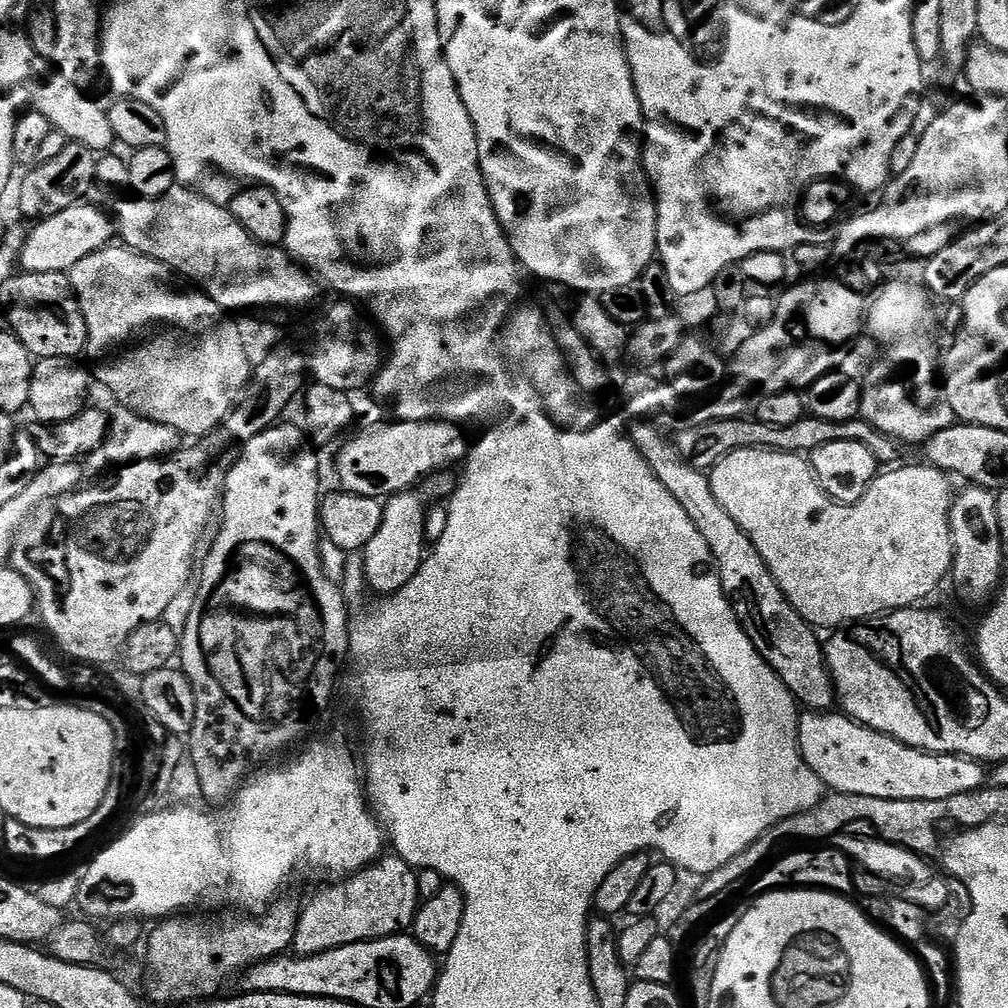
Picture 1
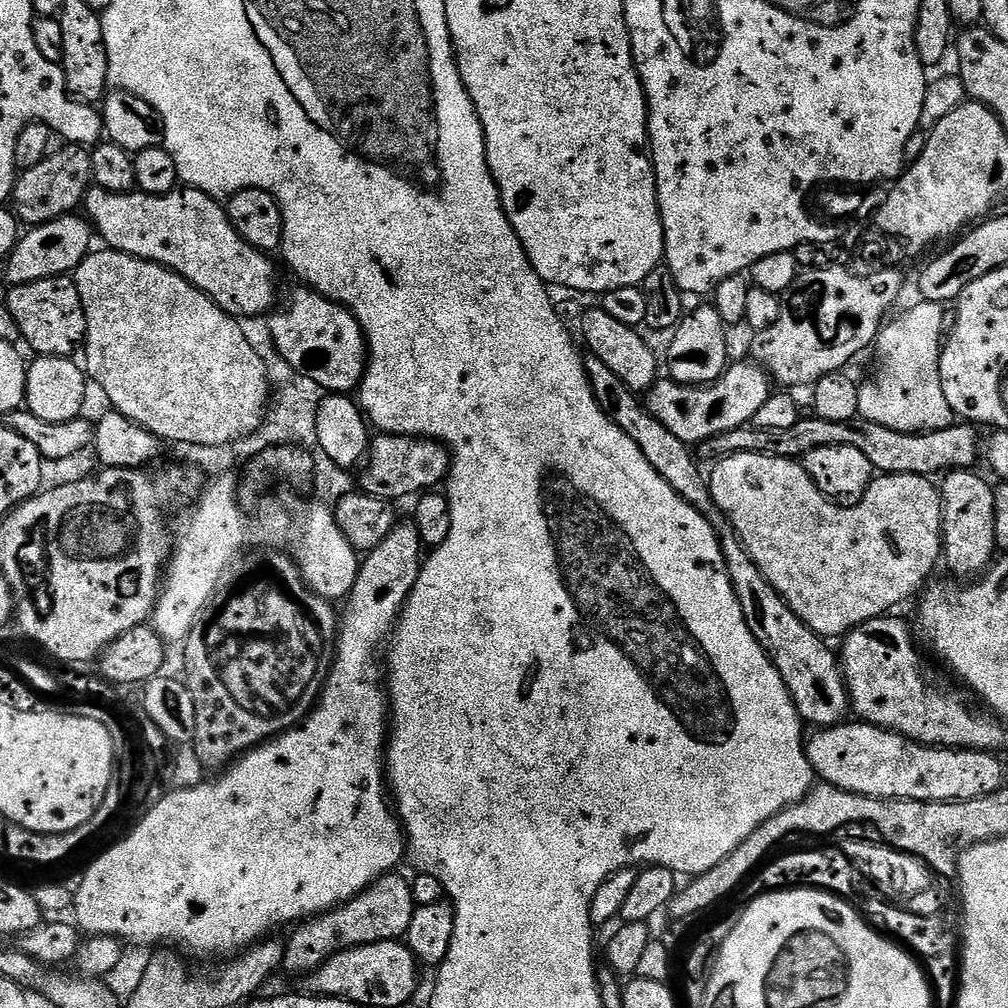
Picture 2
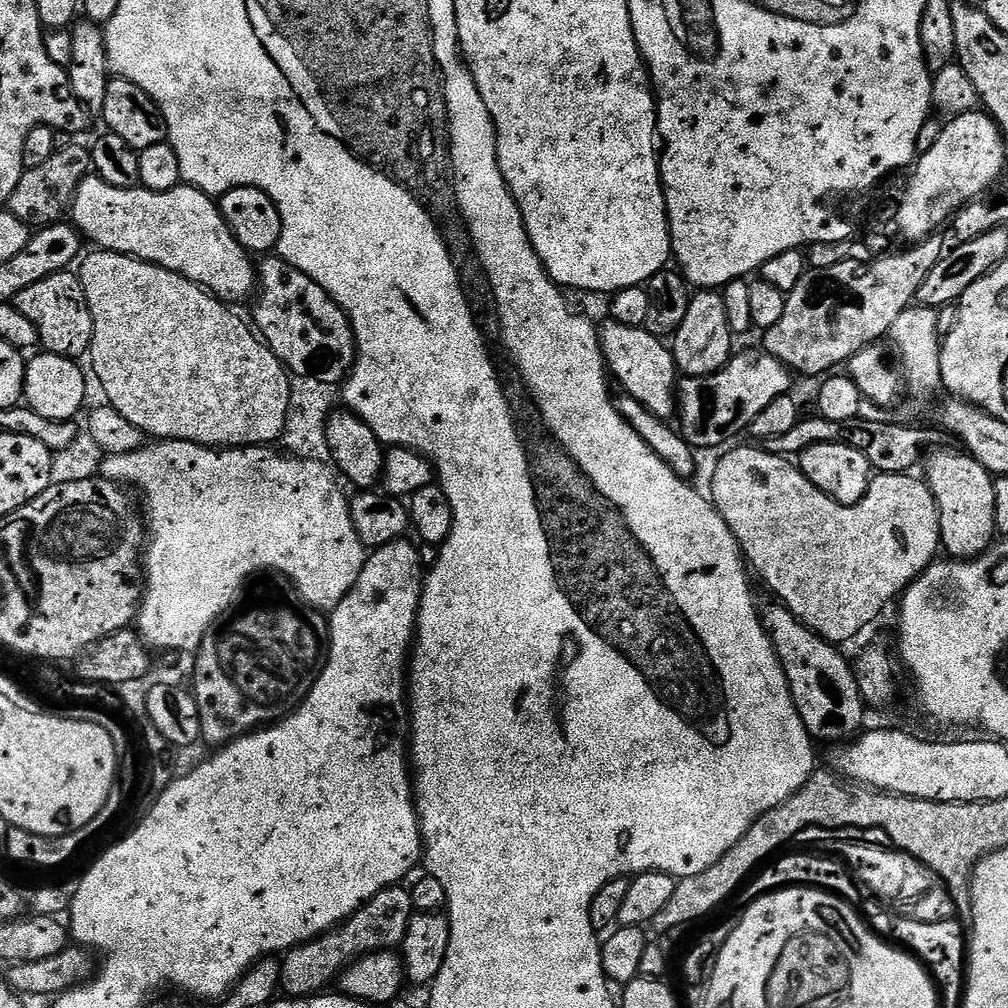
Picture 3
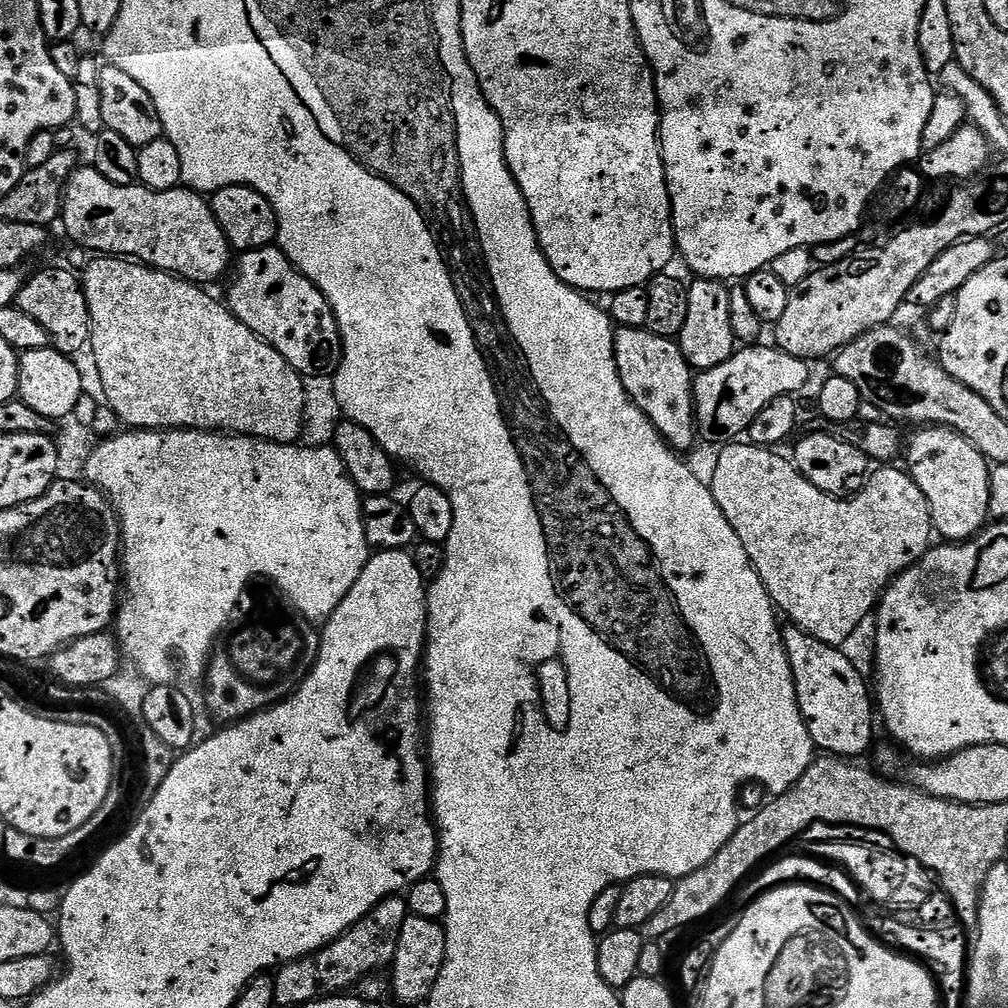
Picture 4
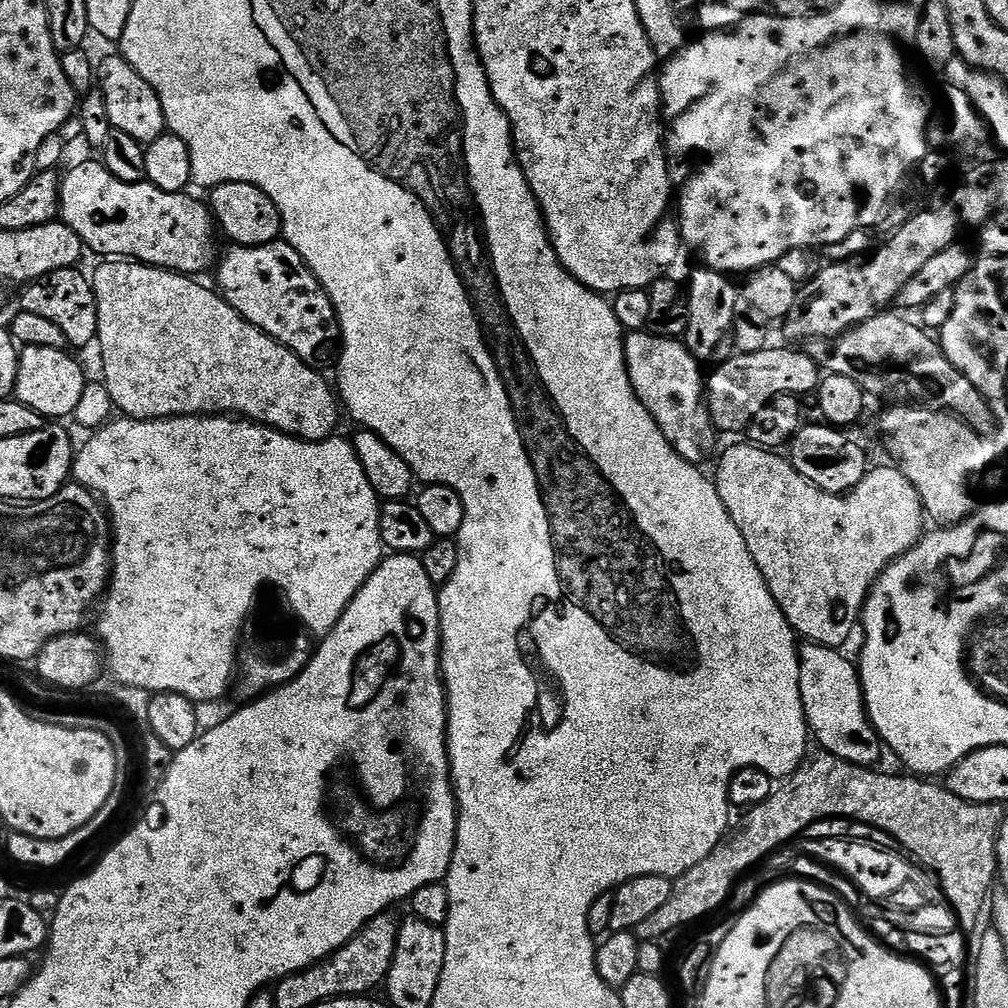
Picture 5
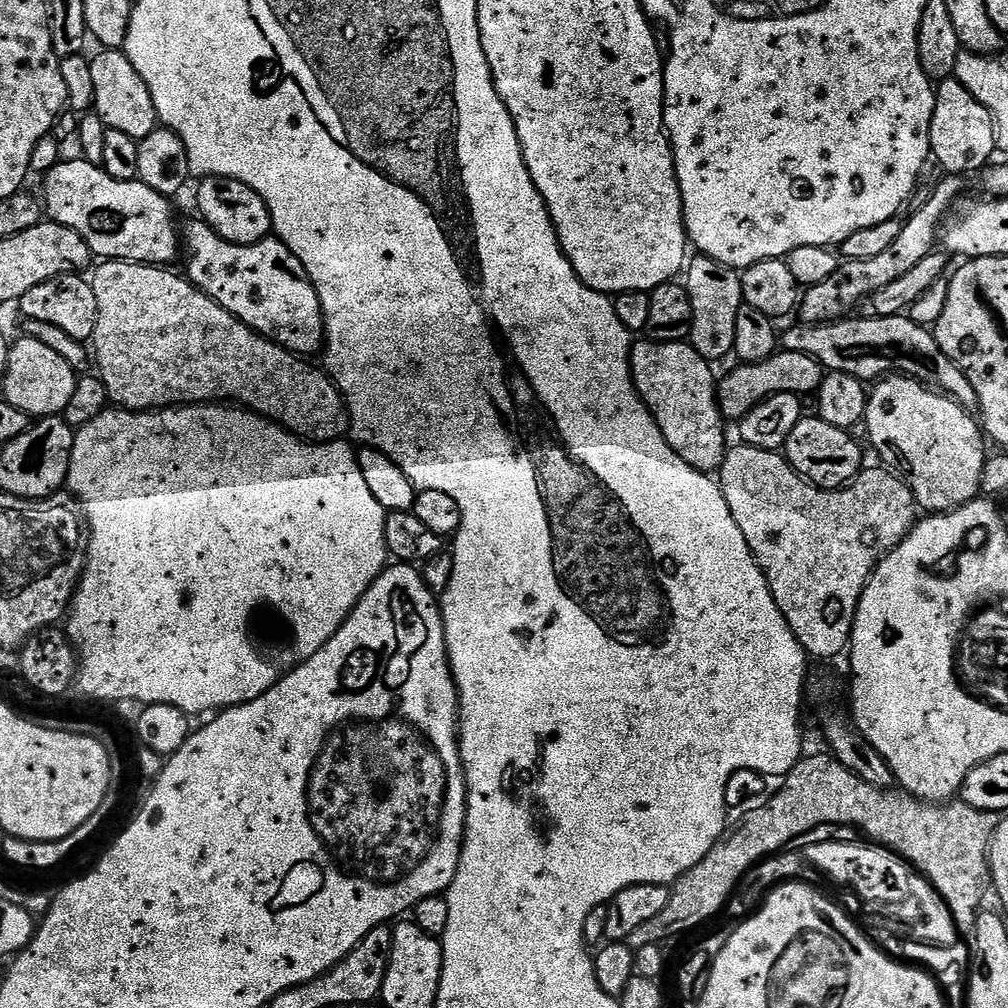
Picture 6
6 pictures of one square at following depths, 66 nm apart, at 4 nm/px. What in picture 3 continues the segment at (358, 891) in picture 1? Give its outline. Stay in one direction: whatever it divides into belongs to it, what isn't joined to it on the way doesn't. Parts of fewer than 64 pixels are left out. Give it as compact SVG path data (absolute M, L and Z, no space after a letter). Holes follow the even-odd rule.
M393 886L382 890L364 903L352 917L336 925L331 932L283 953L280 960L280 986L283 995L299 998L323 993L327 989L324 987L331 980L333 983L353 960L381 950L399 949L406 938L406 926L410 926L413 915L412 893L407 887Z

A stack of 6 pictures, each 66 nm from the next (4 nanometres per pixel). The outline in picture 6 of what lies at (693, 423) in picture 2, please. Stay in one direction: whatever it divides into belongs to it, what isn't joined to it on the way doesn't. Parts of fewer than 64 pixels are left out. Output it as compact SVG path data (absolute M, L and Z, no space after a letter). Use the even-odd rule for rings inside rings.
M777 351L769 360L757 364L741 363L728 377L718 384L718 399L720 412L725 421L739 422L754 406L758 406L766 398L783 392L793 392L795 396L803 397L804 392L815 393L825 378L826 370L814 358L797 352Z

